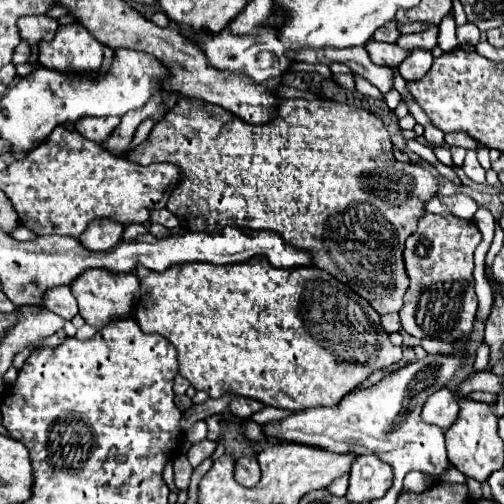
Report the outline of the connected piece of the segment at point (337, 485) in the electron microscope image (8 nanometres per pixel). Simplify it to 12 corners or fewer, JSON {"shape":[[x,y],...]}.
{"shape":[[343,475],[327,487],[331,495],[343,497],[349,475]]}

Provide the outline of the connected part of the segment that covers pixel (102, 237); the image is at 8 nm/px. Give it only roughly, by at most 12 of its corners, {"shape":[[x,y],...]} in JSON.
{"shape":[[95,219],[79,237],[89,251],[107,251],[121,241],[123,225]]}

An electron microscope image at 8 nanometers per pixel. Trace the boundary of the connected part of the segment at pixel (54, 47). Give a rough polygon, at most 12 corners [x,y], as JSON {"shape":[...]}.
{"shape":[[81,23],[39,45],[57,71],[97,71],[103,45]]}

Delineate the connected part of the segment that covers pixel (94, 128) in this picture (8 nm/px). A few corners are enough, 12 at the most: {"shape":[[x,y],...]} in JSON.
{"shape":[[82,117],[75,129],[89,141],[105,141],[120,117]]}

